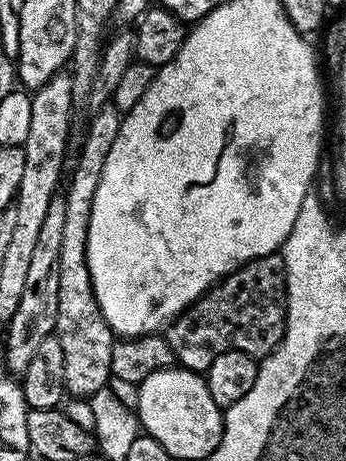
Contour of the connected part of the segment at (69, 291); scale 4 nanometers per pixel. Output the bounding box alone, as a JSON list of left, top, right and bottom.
[55,103,122,399]

